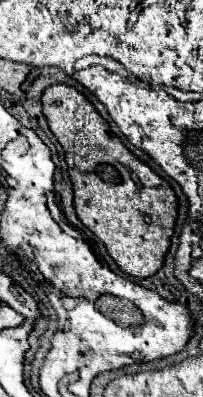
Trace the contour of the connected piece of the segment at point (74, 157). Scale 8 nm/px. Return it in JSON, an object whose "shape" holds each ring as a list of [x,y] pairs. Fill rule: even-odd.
{"shape":[[[52,85],[42,95],[44,117],[48,119],[50,131],[56,135],[58,143],[66,153],[68,173],[74,185],[74,209],[78,219],[106,245],[108,255],[118,263],[118,267],[136,279],[146,279],[154,275],[162,265],[170,249],[170,239],[178,219],[178,199],[168,181],[158,177],[146,163],[138,161],[124,143],[110,131],[108,123],[100,117],[96,107],[74,87],[70,85]],[[128,169],[136,173],[136,179],[130,177]]]}

